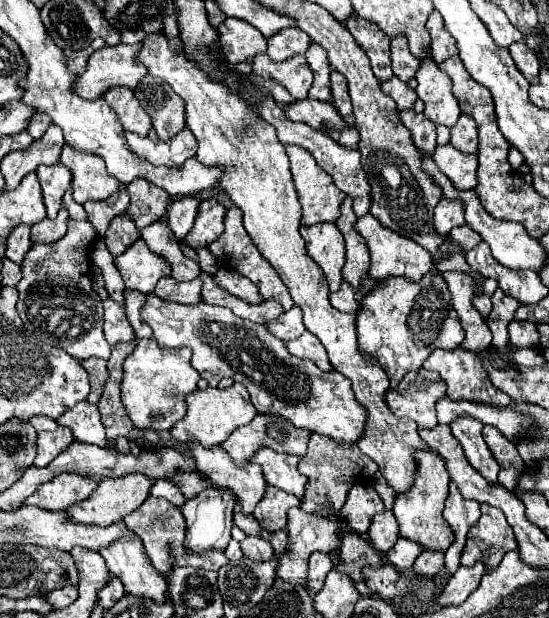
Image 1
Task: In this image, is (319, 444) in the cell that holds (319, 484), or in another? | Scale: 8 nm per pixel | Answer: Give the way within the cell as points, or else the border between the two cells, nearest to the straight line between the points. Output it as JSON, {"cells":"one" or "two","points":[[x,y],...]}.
{"cells":"one","points":[[325,464]]}

